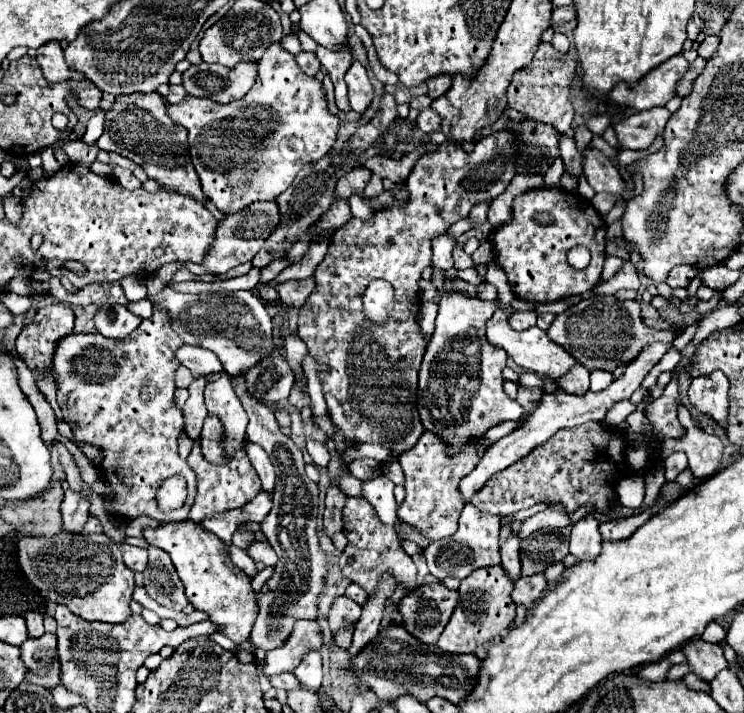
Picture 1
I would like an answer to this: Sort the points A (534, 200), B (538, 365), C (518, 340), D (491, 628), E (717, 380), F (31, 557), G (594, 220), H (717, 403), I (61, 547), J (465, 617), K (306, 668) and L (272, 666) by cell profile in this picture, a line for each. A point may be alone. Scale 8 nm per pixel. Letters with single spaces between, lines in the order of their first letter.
A G
B C
D J
E H
F I
K
L

